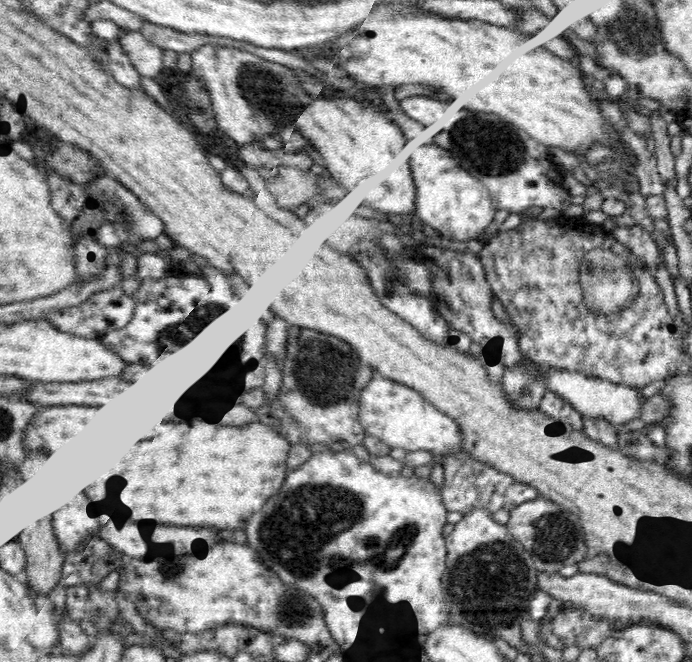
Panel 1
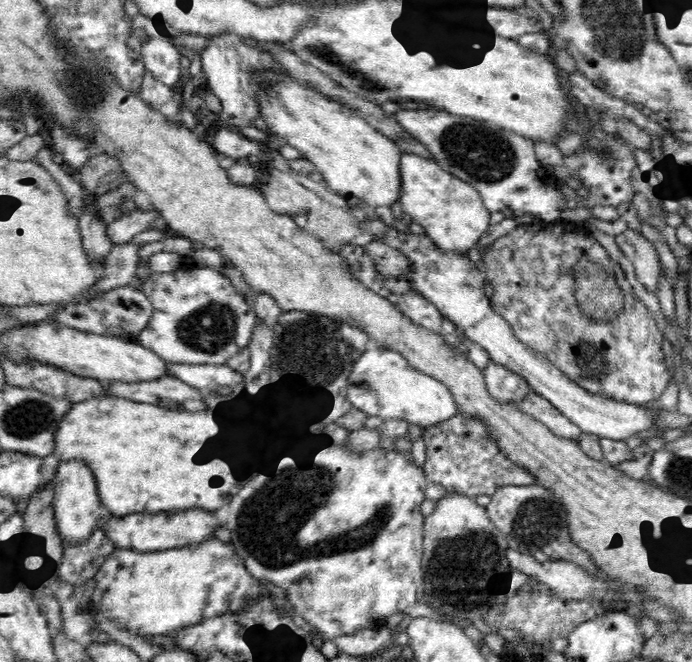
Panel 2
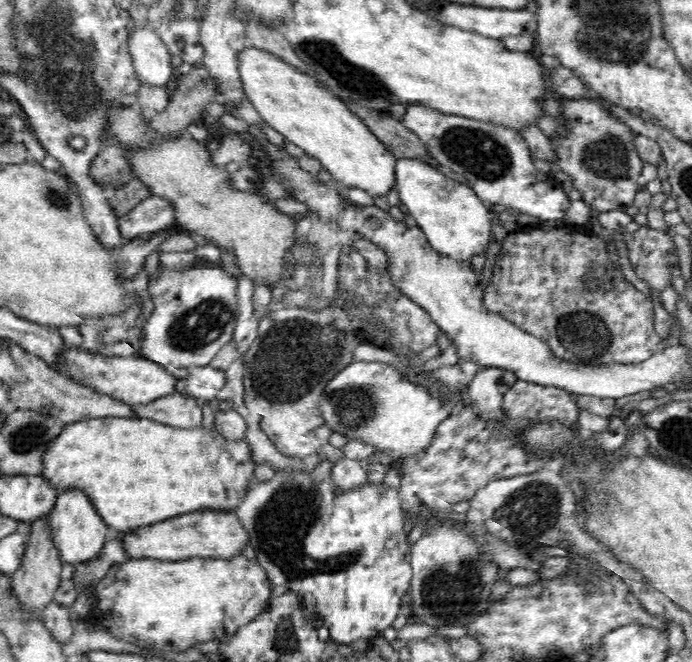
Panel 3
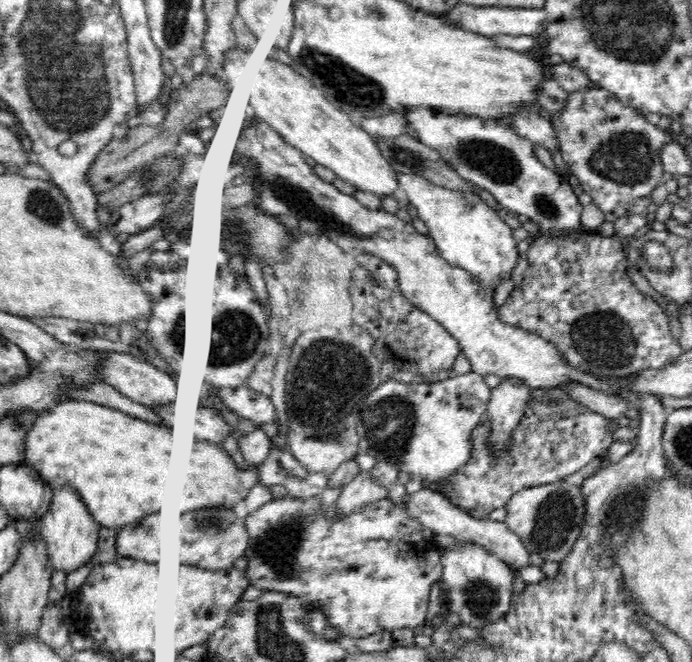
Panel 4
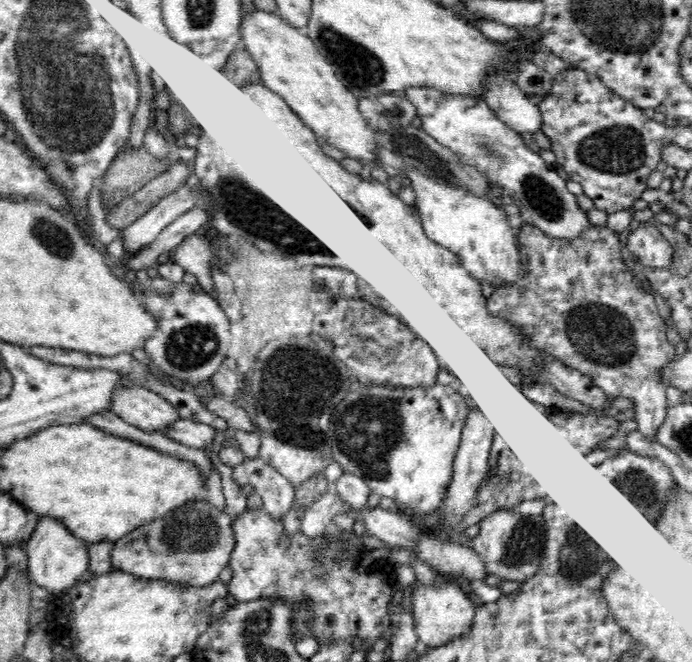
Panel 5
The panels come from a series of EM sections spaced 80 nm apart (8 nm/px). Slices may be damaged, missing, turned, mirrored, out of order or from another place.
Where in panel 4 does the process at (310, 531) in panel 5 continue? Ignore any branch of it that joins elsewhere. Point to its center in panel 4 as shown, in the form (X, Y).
(362, 490)

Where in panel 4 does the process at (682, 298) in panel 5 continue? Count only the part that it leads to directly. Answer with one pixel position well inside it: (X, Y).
(678, 286)

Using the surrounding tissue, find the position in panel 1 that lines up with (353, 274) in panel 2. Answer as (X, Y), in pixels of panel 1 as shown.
(360, 289)

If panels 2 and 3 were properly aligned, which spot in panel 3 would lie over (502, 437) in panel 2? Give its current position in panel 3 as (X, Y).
(487, 431)

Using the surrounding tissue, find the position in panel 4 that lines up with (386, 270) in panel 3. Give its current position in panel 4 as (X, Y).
(405, 284)

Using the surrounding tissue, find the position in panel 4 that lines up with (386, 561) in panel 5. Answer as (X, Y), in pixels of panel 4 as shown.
(422, 544)

